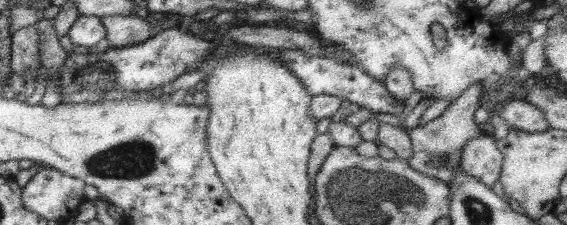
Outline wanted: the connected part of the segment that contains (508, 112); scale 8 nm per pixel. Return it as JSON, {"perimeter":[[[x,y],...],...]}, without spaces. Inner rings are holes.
{"perimeter":[[[509,98],[509,101],[497,110],[497,113],[507,124],[525,130],[525,132],[539,133],[550,128],[543,111],[523,99]]]}

